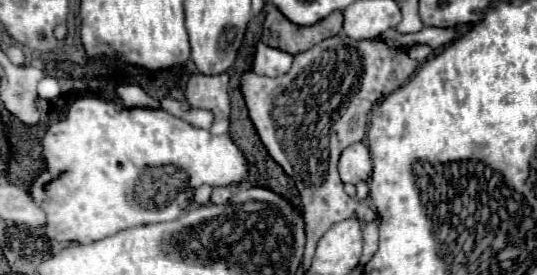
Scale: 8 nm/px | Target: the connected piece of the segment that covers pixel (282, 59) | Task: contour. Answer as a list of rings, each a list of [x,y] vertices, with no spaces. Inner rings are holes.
[[[263,42],[257,44],[257,52],[255,52],[255,62],[253,62],[253,72],[261,74],[261,76],[279,76],[285,74],[293,64],[293,56],[283,52],[283,50],[275,50],[265,46]]]

